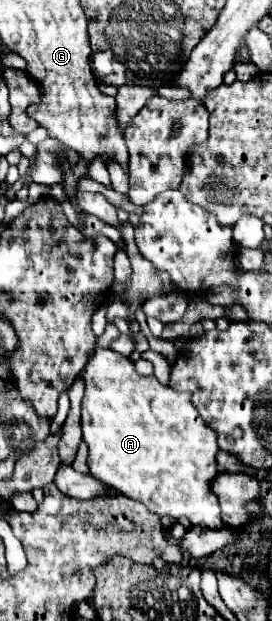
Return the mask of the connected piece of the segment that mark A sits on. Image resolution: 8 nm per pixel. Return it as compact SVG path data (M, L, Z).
M102 347L94 351L82 371L82 377L86 379L86 391L82 399L82 437L88 443L90 473L96 479L112 485L118 493L144 503L160 517L184 517L192 525L204 525L212 529L226 527L218 511L218 497L212 493L212 483L218 477L218 435L200 417L192 403L192 395L174 391L168 385L160 385L154 375L138 375L134 363L128 357L118 359L116 351Z

